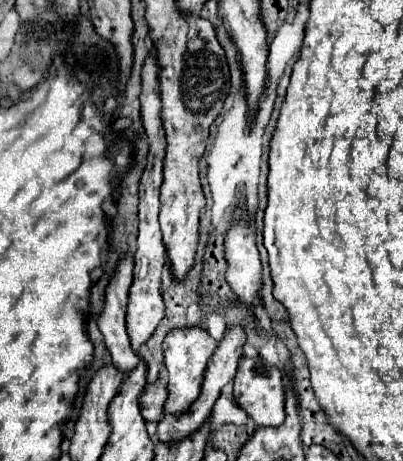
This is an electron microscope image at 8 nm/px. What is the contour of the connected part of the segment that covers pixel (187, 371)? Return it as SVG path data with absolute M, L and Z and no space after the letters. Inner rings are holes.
M198 326L174 328L166 336L166 340L164 340L164 362L166 362L170 382L168 382L168 400L166 400L164 408L166 408L168 414L180 414L180 412L188 410L188 406L200 396L204 372L208 368L210 358L216 352L216 348L218 348L218 340L214 340L208 334L208 330L202 330Z

